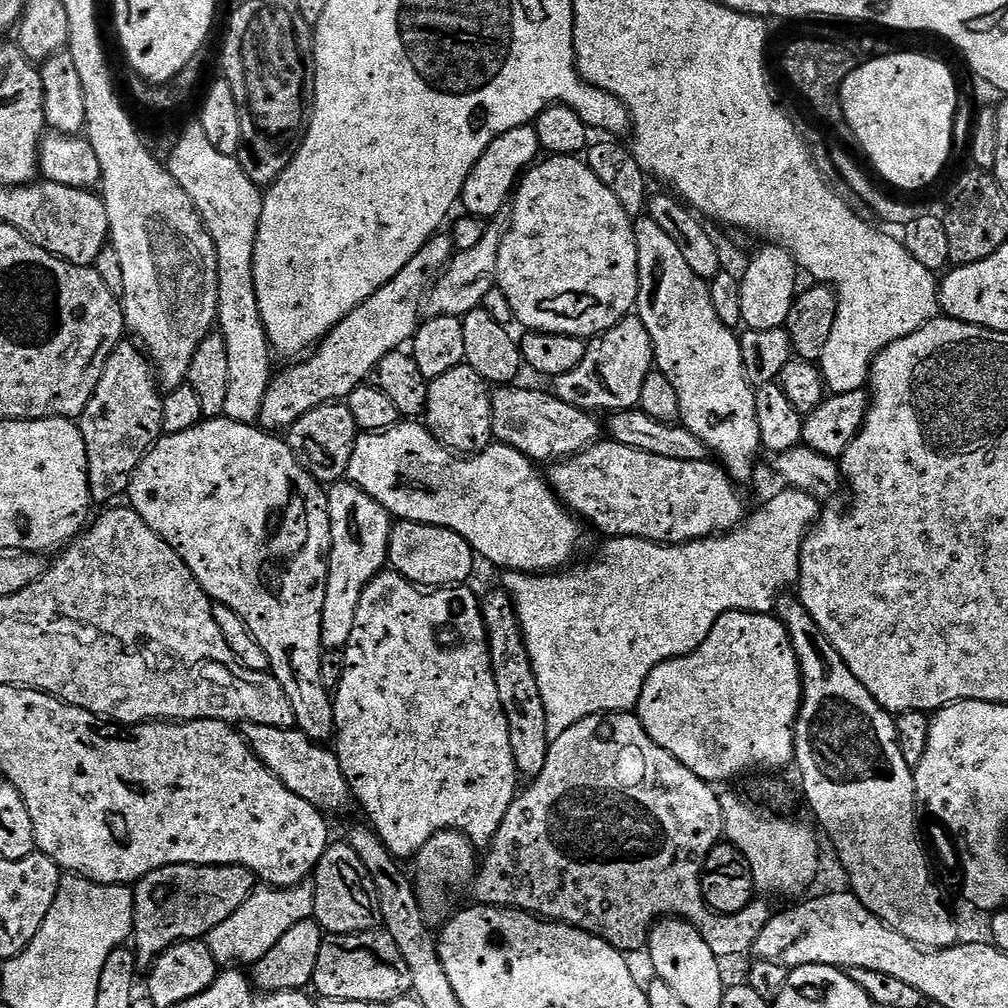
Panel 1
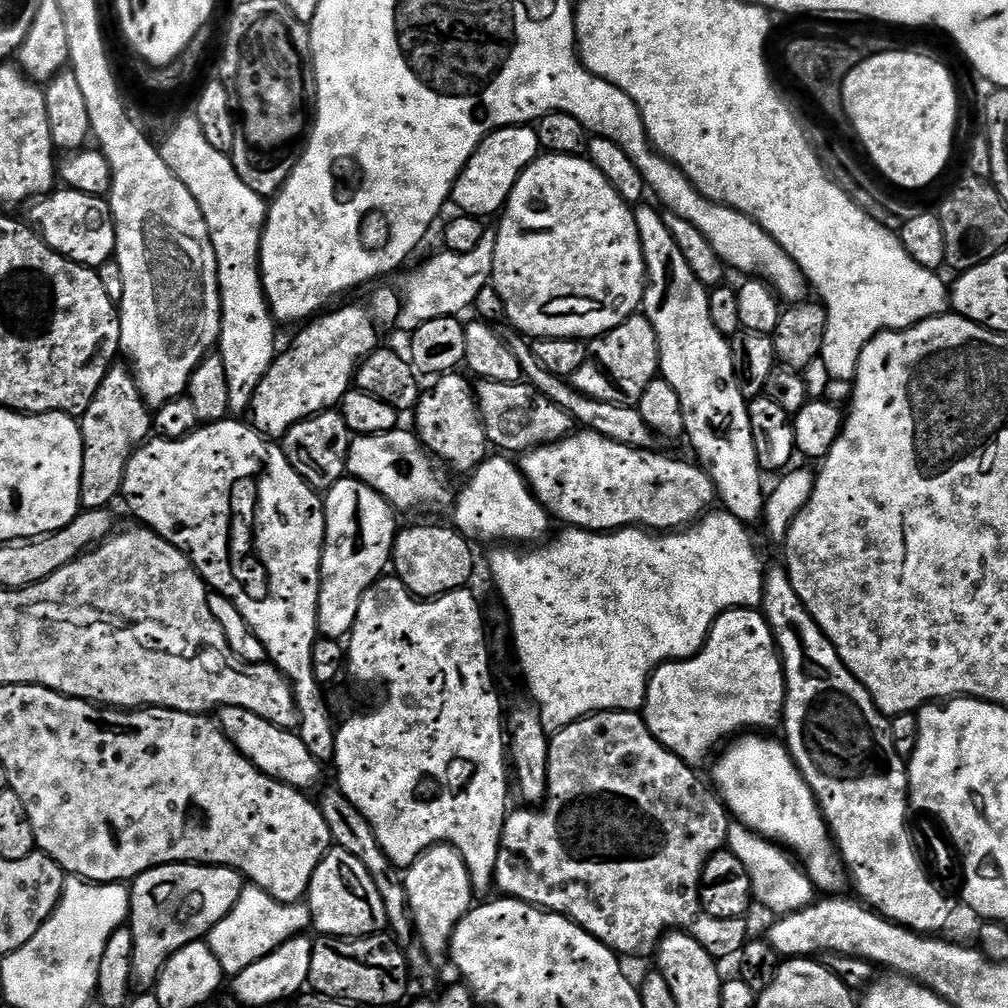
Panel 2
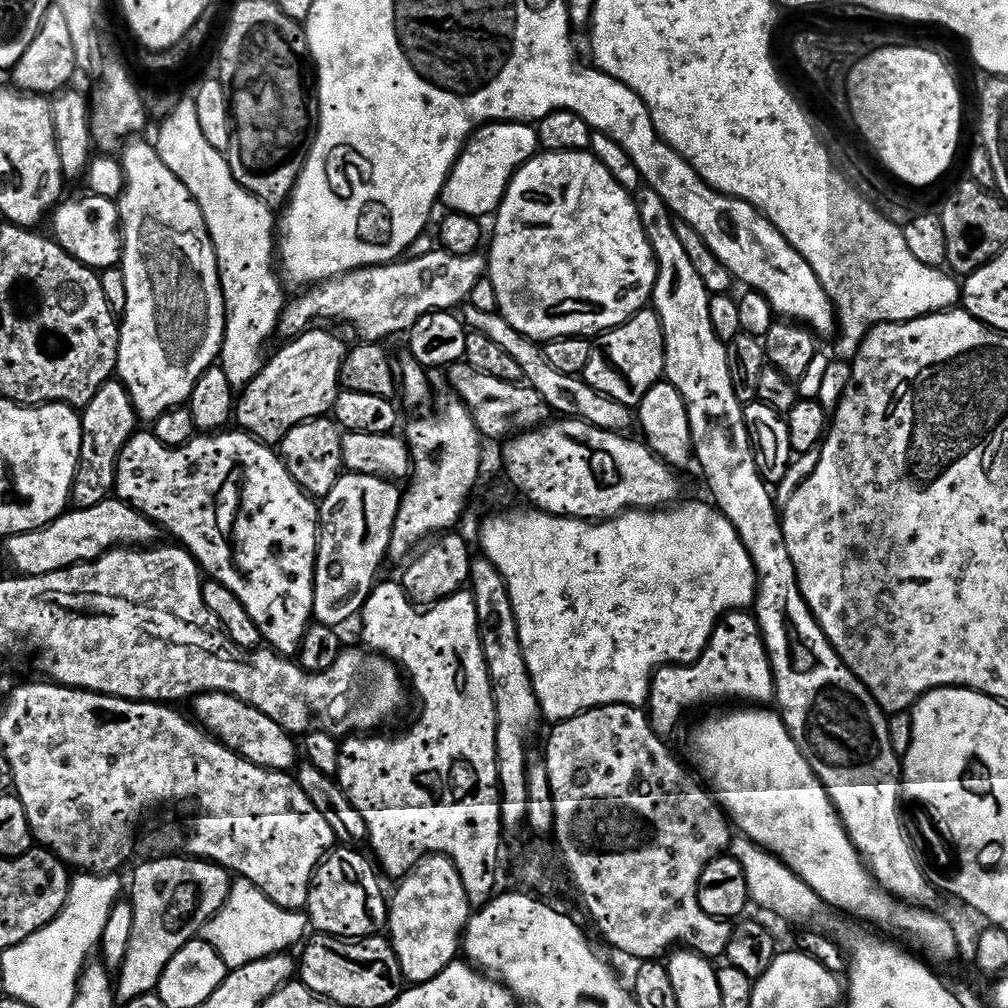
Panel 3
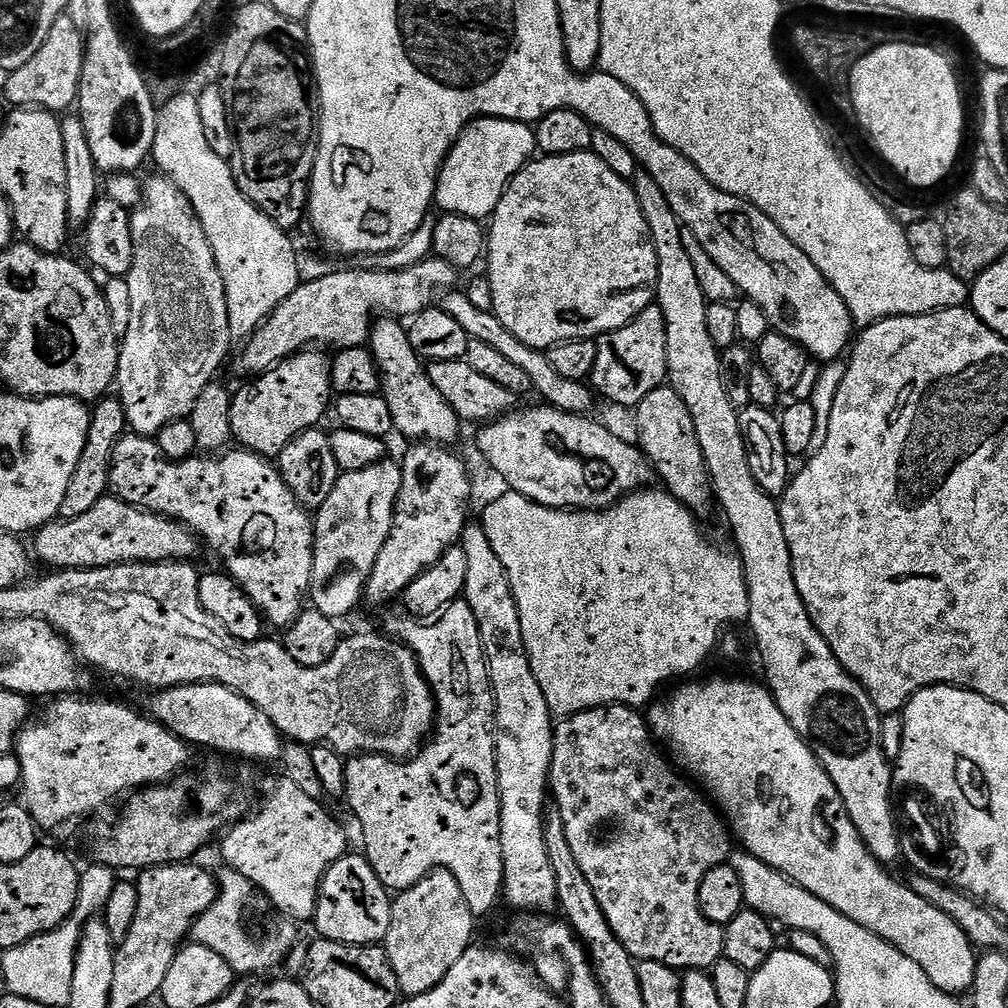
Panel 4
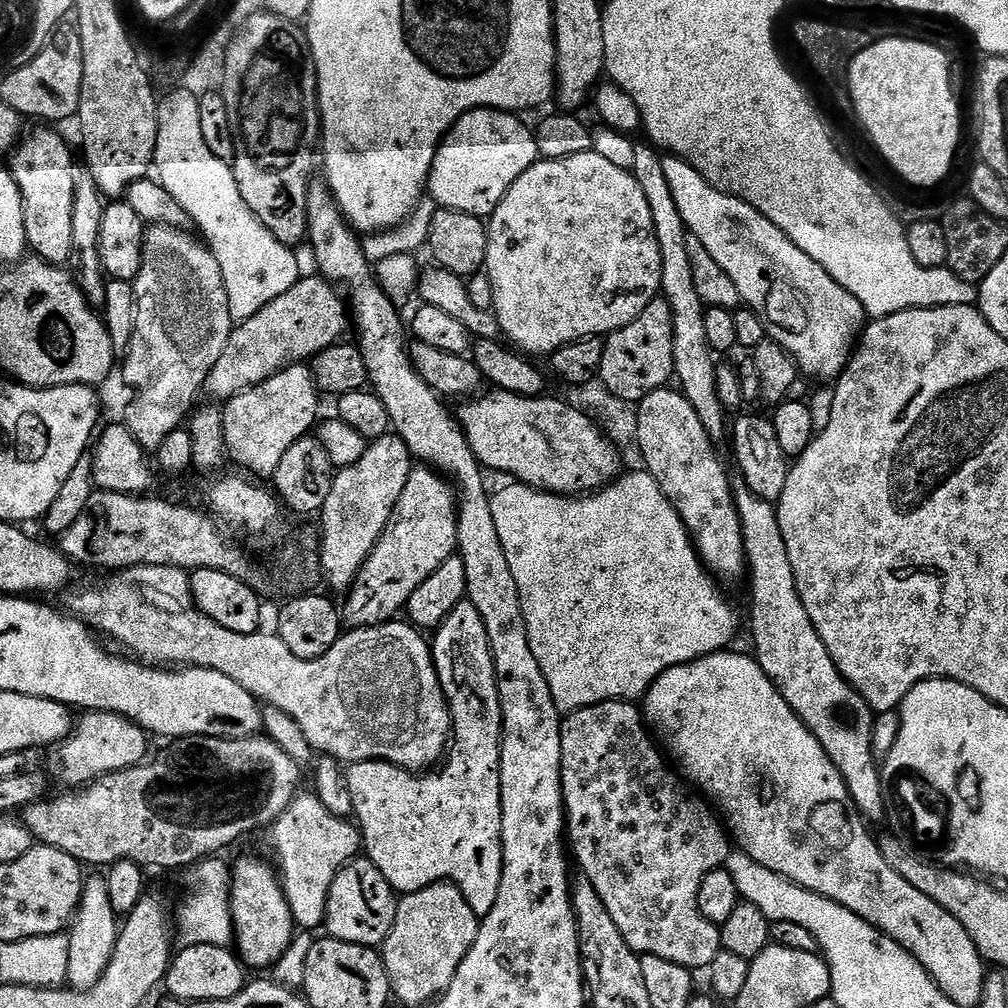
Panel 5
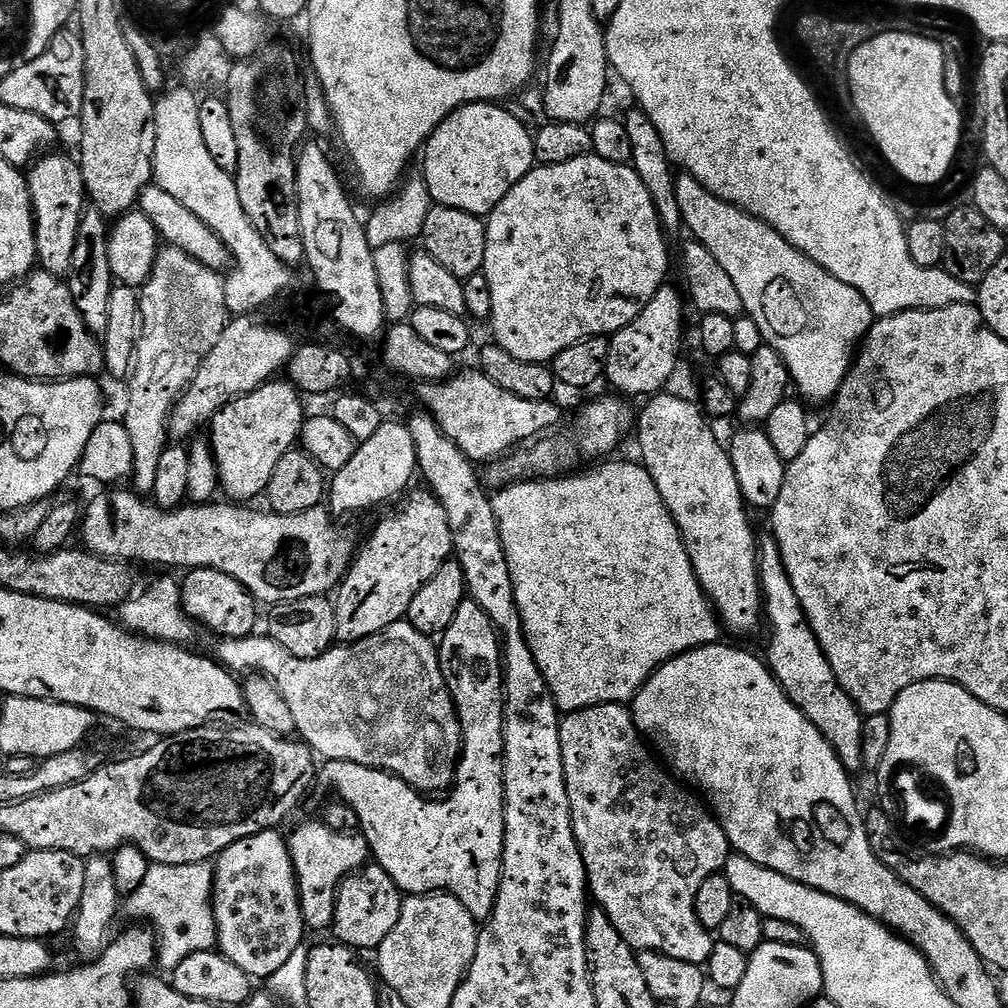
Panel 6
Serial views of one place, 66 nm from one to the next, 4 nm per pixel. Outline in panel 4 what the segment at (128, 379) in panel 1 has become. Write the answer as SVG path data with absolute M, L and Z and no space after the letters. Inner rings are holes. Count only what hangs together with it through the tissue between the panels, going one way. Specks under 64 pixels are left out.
M101 399L91 409L92 421L86 434L86 446L82 446L82 458L78 458L78 466L74 466L74 478L70 478L70 486L66 486L66 498L62 498L59 519L73 520L86 514L86 510L91 510L109 491L108 467L112 461L112 450L121 436L125 435L128 419L120 399L108 399Z

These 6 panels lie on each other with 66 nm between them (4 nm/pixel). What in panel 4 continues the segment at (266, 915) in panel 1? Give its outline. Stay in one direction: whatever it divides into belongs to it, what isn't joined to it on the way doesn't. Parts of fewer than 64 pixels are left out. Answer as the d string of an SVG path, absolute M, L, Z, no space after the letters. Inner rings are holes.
M227 866L221 869L221 872L215 873L216 901L194 922L190 933L191 943L206 946L214 950L214 954L222 954L222 958L226 958L237 977L252 976L255 972L268 972L271 968L278 967L288 955L288 968L292 971L289 973L303 973L308 944L296 944L297 925L292 922L281 923L281 928L270 929L264 940L255 940L248 933L248 924L244 921L248 916L248 903L254 895L252 884L245 876L238 874L238 870Z

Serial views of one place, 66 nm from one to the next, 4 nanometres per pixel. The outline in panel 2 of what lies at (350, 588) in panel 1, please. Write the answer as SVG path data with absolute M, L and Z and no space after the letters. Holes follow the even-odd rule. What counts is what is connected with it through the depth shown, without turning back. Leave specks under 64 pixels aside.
M351 478L339 480L327 489L323 502L326 530L320 559L316 631L323 639L343 641L352 635L362 594L387 573L384 571L389 571L398 531L397 513L378 490Z

